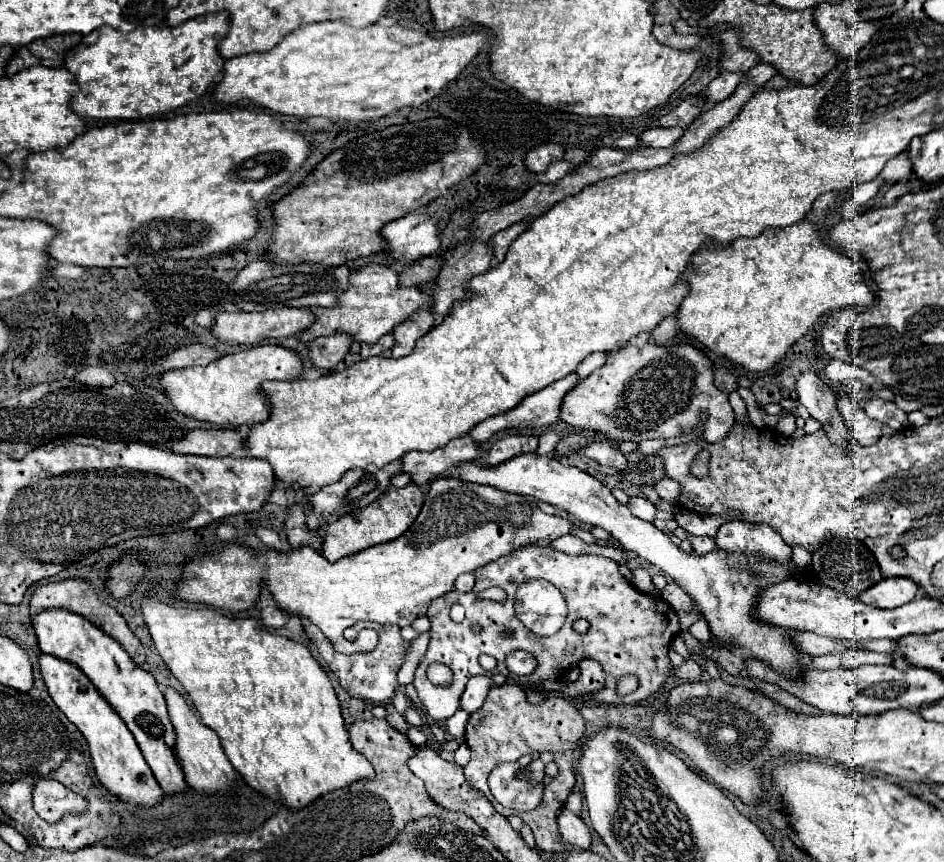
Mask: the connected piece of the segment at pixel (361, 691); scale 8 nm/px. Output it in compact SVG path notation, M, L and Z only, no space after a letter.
M307 618L301 620L301 622L303 622L303 628L305 628L309 640L313 644L317 644L321 658L325 660L325 664L329 666L329 670L333 670L339 676L339 684L349 692L349 696L359 698L359 700L367 700L367 702L377 702L377 704L387 704L393 698L393 694L395 694L395 690L399 686L397 684L397 672L399 672L401 664L405 662L405 656L407 656L409 646L411 646L409 642L405 642L401 638L397 626L393 626L393 624L371 624L371 622L357 622L355 626L349 626L343 632L343 636L347 640L355 640L357 634L359 634L359 630L363 630L363 628L373 628L379 634L379 644L377 644L377 648L373 652L345 656L345 654L337 654L333 650L331 642L323 636L323 632L317 626L313 626Z

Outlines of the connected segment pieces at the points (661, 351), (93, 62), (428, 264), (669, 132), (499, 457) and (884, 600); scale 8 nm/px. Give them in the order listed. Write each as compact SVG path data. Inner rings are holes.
M645 344L639 350L635 346L625 346L617 352L611 352L601 368L593 370L587 378L577 382L561 402L559 420L579 430L593 430L613 440L629 440L637 444L651 438L673 438L681 434L691 434L697 426L703 426L705 430L701 434L701 440L713 444L721 442L729 434L735 422L735 414L729 406L727 394L713 386L713 364L705 356L705 352L697 350L691 344L677 344L669 348ZM703 412L709 414L705 422L699 420Z
M225 10L197 16L175 28L153 26L129 34L99 26L65 54L63 68L75 76L81 90L71 100L73 112L95 120L137 120L197 100L223 68L217 44L227 32L229 16Z
M439 256L419 258L417 262L407 266L399 274L399 282L401 282L401 286L417 286L421 282L433 282L435 276L439 274L441 266L443 266L443 258L439 258Z
M681 126L653 128L641 136L641 142L651 148L667 148L667 146L673 146L683 134L685 134L685 128L681 128Z
M507 434L485 456L485 466L499 466L507 462L509 458L521 456L525 452L535 452L537 450L537 438L535 436L521 436L521 434Z
M883 578L869 590L865 590L859 600L877 608L899 608L911 602L917 594L917 584L909 578Z

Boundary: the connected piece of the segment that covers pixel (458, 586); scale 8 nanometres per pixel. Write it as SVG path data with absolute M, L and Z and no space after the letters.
M459 574L455 580L455 590L457 592L471 592L475 584L475 576L473 574Z

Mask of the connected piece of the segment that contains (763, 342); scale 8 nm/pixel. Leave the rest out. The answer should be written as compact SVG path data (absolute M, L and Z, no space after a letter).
M805 220L787 228L769 228L757 238L739 238L727 248L705 246L691 256L681 278L689 284L689 292L677 312L681 334L749 372L771 370L825 312L845 306L867 308L875 302L875 292L865 284L857 264L847 254L825 248L819 226Z

